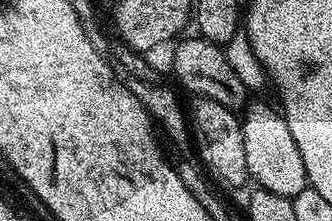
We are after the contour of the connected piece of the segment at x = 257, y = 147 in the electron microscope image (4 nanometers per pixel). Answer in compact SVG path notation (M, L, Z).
M254 100L249 102L242 117L244 133L245 164L248 165L250 179L261 190L276 193L277 196L294 198L308 186L307 169L304 159L292 138L285 118L275 108Z

